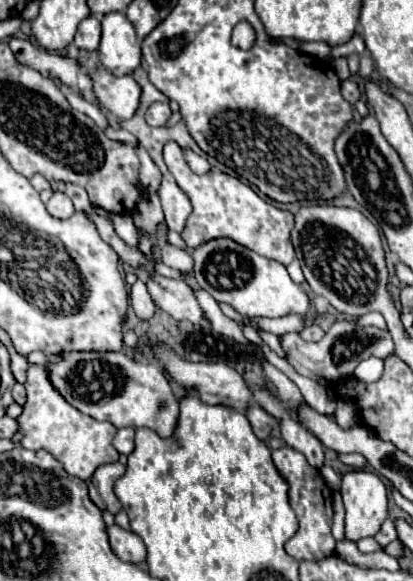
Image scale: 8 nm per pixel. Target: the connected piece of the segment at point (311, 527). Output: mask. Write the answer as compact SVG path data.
M287 445L273 451L273 461L275 461L279 473L291 485L289 503L291 503L297 519L299 519L299 529L285 543L285 551L291 557L295 557L297 561L303 561L303 559L317 561L317 559L325 559L325 557L335 555L335 539L331 535L331 525L333 525L333 497L331 495L333 493L331 493L329 485L323 481L321 473L307 463L303 453L299 453Z

